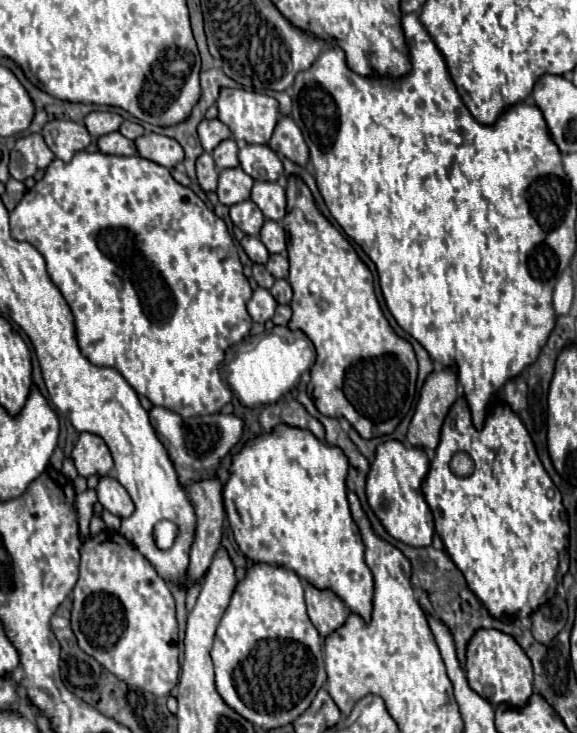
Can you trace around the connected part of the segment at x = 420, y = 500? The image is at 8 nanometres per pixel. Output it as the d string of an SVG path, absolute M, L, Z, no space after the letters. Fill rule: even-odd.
M392 440L376 448L376 458L370 464L370 474L366 480L368 504L380 518L380 524L392 538L416 548L430 546L434 538L434 520L422 494L422 484L428 476L428 468L430 460L424 450L406 448L404 444Z

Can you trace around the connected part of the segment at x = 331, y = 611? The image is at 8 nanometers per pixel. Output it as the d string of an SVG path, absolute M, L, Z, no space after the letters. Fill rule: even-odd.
M306 584L304 592L306 592L308 616L322 638L330 636L336 628L344 626L344 620L348 618L348 610L332 592L316 590L310 584Z

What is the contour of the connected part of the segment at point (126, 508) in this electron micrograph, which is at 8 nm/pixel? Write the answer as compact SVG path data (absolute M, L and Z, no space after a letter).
M108 476L100 478L96 492L98 492L98 502L104 506L104 510L120 518L132 516L134 512L132 498L128 496L126 488L116 478L108 478Z

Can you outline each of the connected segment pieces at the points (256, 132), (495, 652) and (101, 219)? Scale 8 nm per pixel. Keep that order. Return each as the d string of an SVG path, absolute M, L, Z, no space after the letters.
M222 88L216 106L218 106L218 118L230 128L234 138L244 140L248 144L268 144L268 140L278 124L278 118L280 118L278 102L266 94Z
M478 630L466 650L466 676L470 688L492 706L508 704L522 708L534 694L532 664L516 640L498 630Z
M84 150L78 152L70 162L54 160L46 168L44 178L36 182L36 186L30 188L24 194L24 198L18 202L18 206L12 210L10 230L16 240L32 244L44 256L52 282L58 286L58 290L62 292L62 296L66 298L74 314L76 338L78 338L80 350L92 364L116 368L140 396L146 396L154 406L168 408L184 418L198 416L198 414L216 414L224 408L224 404L232 400L232 392L222 378L220 364L224 362L226 348L240 342L244 336L248 336L252 328L252 318L246 310L246 304L252 298L252 288L246 276L242 274L238 250L234 246L234 240L228 234L224 220L220 220L212 210L208 210L208 206L190 188L178 184L170 176L168 168L140 156L120 158L120 156L108 156L102 152L90 154Z

